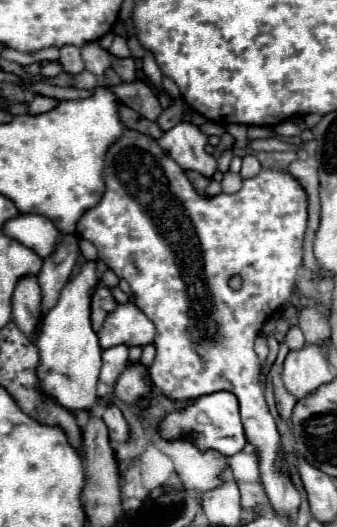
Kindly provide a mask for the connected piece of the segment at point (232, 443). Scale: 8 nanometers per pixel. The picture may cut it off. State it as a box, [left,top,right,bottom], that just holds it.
[159,392,247,456]

